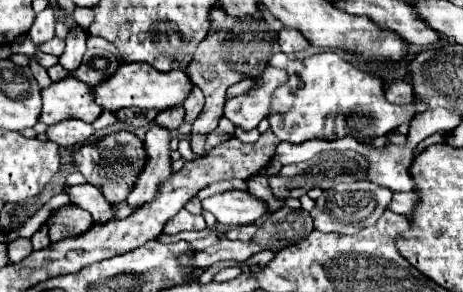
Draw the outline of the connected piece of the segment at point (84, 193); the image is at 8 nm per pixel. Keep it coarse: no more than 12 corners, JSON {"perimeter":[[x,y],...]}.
{"perimeter":[[66,186],[70,200],[96,224],[114,220],[116,208],[92,186]]}

